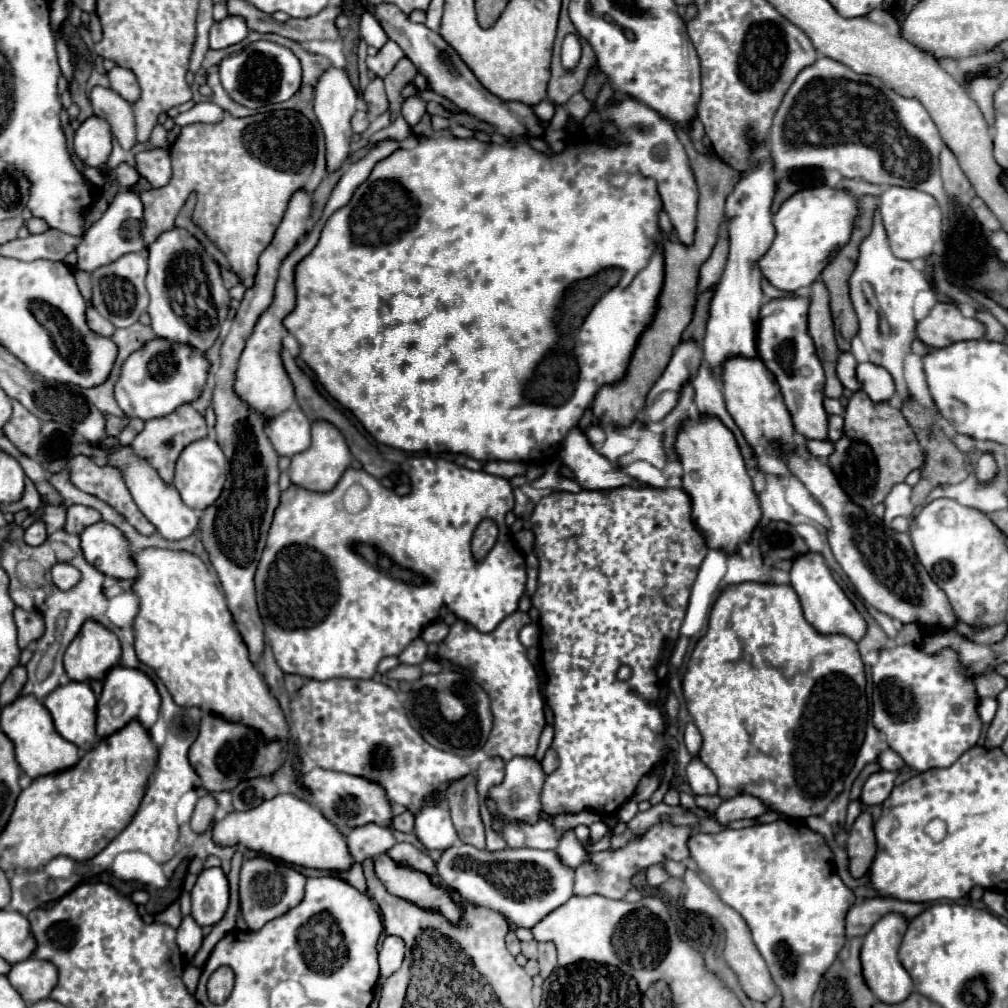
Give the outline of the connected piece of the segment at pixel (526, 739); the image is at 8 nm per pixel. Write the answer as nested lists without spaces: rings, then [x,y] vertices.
[[[515,610],[493,632],[483,634],[465,620],[457,620],[449,630],[447,640],[443,640],[437,650],[439,658],[467,668],[491,698],[493,730],[483,746],[483,752],[489,758],[499,756],[503,760],[511,760],[513,756],[535,756],[539,736],[545,726],[539,680],[535,668],[527,660],[527,648],[519,642],[519,630],[529,622],[527,612]]]

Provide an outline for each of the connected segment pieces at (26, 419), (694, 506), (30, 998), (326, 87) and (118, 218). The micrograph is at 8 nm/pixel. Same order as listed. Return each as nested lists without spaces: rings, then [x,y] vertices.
[[[13,400],[13,414],[3,426],[3,434],[23,452],[35,456],[41,446],[41,420],[31,414],[19,400]]]
[[[701,418],[697,424],[685,422],[679,430],[675,450],[683,464],[683,490],[691,498],[691,516],[707,548],[735,554],[741,544],[751,540],[761,520],[761,508],[751,474],[745,468],[731,430],[727,430],[719,418]]]
[[[27,958],[15,964],[7,978],[25,1002],[39,1002],[49,998],[51,990],[55,988],[57,968],[47,960]]]
[[[337,68],[325,70],[315,86],[315,116],[323,128],[325,142],[327,142],[327,172],[335,172],[341,164],[349,158],[349,144],[351,144],[351,116],[357,110],[357,92],[351,86],[347,74]]]
[[[131,190],[119,192],[115,200],[109,204],[101,220],[97,220],[81,238],[81,244],[77,246],[77,264],[75,268],[83,272],[95,272],[95,268],[101,268],[103,264],[115,262],[119,256],[129,252],[141,252],[145,248],[141,238],[141,222],[143,222],[143,204],[139,196]]]

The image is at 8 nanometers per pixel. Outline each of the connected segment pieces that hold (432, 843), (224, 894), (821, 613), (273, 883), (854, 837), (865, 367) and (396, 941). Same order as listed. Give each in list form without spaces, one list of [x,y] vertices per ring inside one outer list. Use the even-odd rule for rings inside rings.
[[[445,804],[421,808],[415,816],[415,834],[429,850],[447,850],[455,844],[457,832]]]
[[[207,868],[199,874],[191,892],[191,916],[199,926],[217,924],[229,906],[229,882],[221,868]]]
[[[803,554],[793,562],[791,568],[791,586],[797,592],[807,622],[819,632],[819,634],[843,634],[855,642],[859,642],[867,632],[867,622],[857,612],[853,602],[845,596],[841,586],[833,580],[831,570],[827,568],[823,556],[819,554]]]
[[[263,856],[243,862],[239,896],[241,896],[241,912],[243,912],[243,918],[249,926],[249,930],[259,930],[265,922],[281,916],[289,908],[297,906],[303,898],[303,890],[305,890],[305,876],[287,864],[279,864],[275,860],[263,858]]]
[[[861,812],[849,832],[847,840],[847,854],[849,854],[849,870],[853,878],[861,878],[873,858],[875,858],[875,834],[873,834],[873,818],[869,812]]]
[[[871,362],[857,364],[857,380],[861,382],[861,388],[873,402],[885,402],[895,394],[895,384],[891,380],[891,374],[877,364]]]
[[[385,936],[379,950],[379,976],[387,978],[401,968],[405,956],[405,942],[399,936]]]

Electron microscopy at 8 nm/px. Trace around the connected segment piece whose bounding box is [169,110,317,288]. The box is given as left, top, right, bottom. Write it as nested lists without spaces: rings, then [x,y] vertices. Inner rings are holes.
[[[277,110],[277,114],[253,114],[241,120],[225,112],[223,120],[217,124],[183,126],[179,138],[173,142],[169,152],[173,172],[183,172],[183,176],[191,176],[191,180],[195,180],[197,206],[193,212],[193,220],[203,228],[209,240],[213,240],[221,248],[231,264],[231,270],[249,288],[257,274],[257,260],[261,252],[271,244],[291,196],[305,186],[313,170],[317,154],[313,124],[307,116],[295,110]]]

